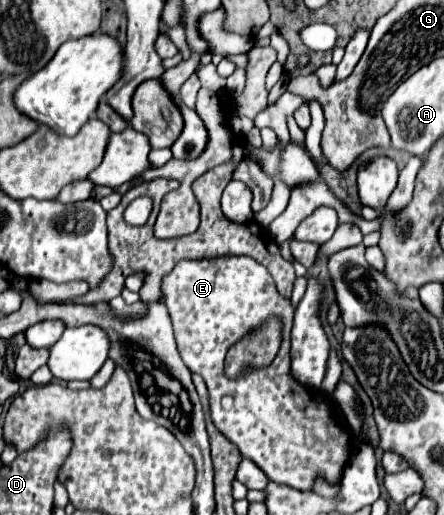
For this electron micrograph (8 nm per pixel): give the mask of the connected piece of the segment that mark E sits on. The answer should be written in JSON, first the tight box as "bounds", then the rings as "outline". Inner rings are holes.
{"bounds":[162,256,352,492],"outline":[[[218,256],[218,258],[202,258],[202,260],[180,260],[170,274],[162,278],[162,300],[168,308],[174,326],[174,338],[178,352],[190,372],[198,372],[208,386],[210,392],[210,418],[214,426],[234,442],[244,458],[254,460],[266,476],[276,482],[284,484],[302,492],[310,492],[314,488],[316,478],[322,478],[328,484],[338,484],[342,480],[344,468],[352,454],[352,434],[344,428],[342,420],[338,418],[336,404],[330,396],[322,390],[312,390],[302,386],[290,370],[290,330],[294,320],[294,306],[288,298],[282,298],[274,286],[270,272],[250,256]],[[270,314],[278,314],[284,320],[284,338],[280,352],[272,360],[272,364],[264,368],[246,370],[239,378],[228,378],[224,374],[224,358],[228,348],[240,340],[246,330],[254,330],[260,326]],[[232,396],[232,408],[224,408],[222,400]]]}

